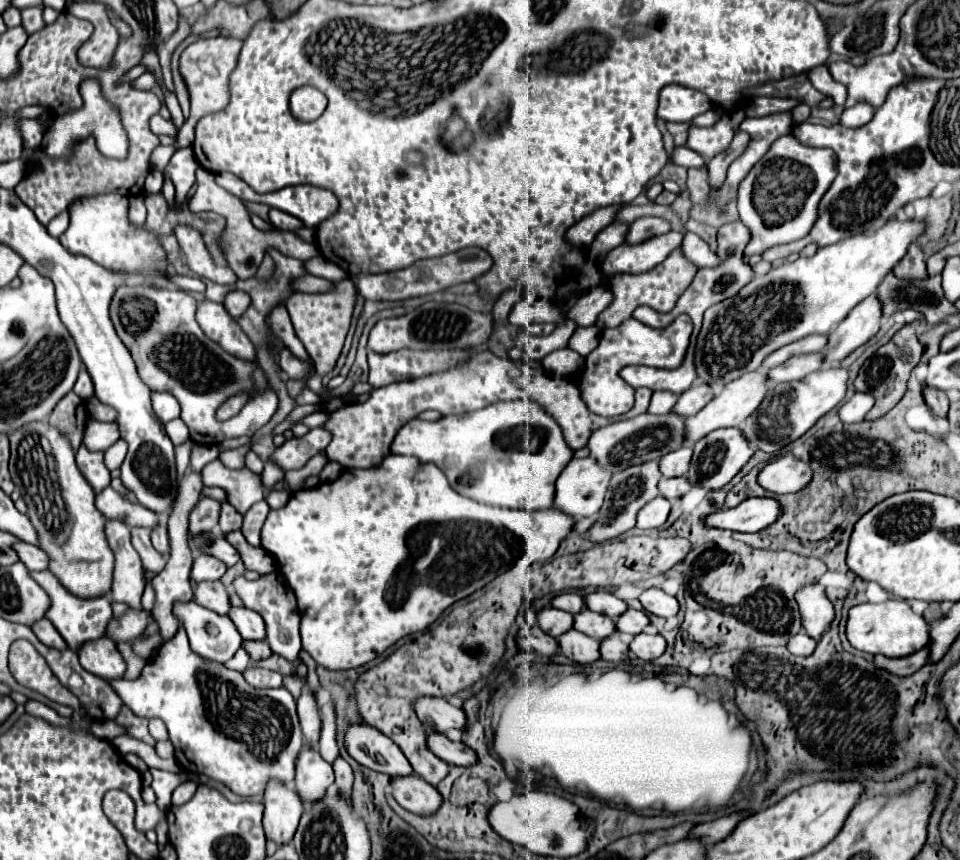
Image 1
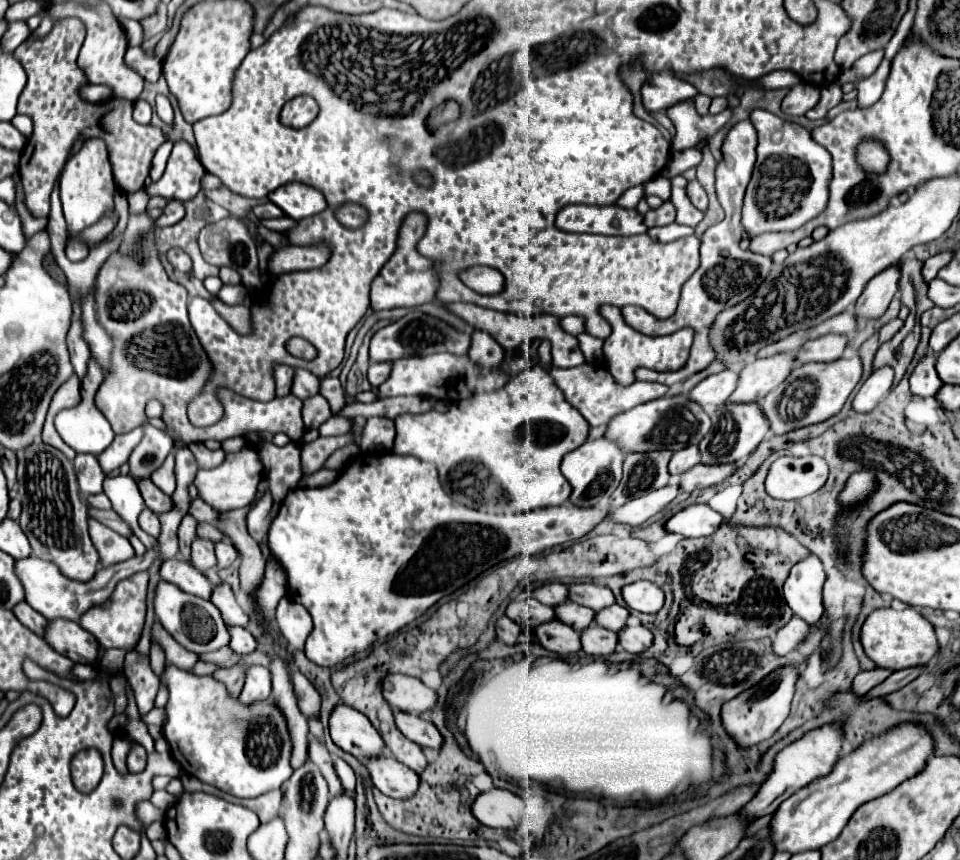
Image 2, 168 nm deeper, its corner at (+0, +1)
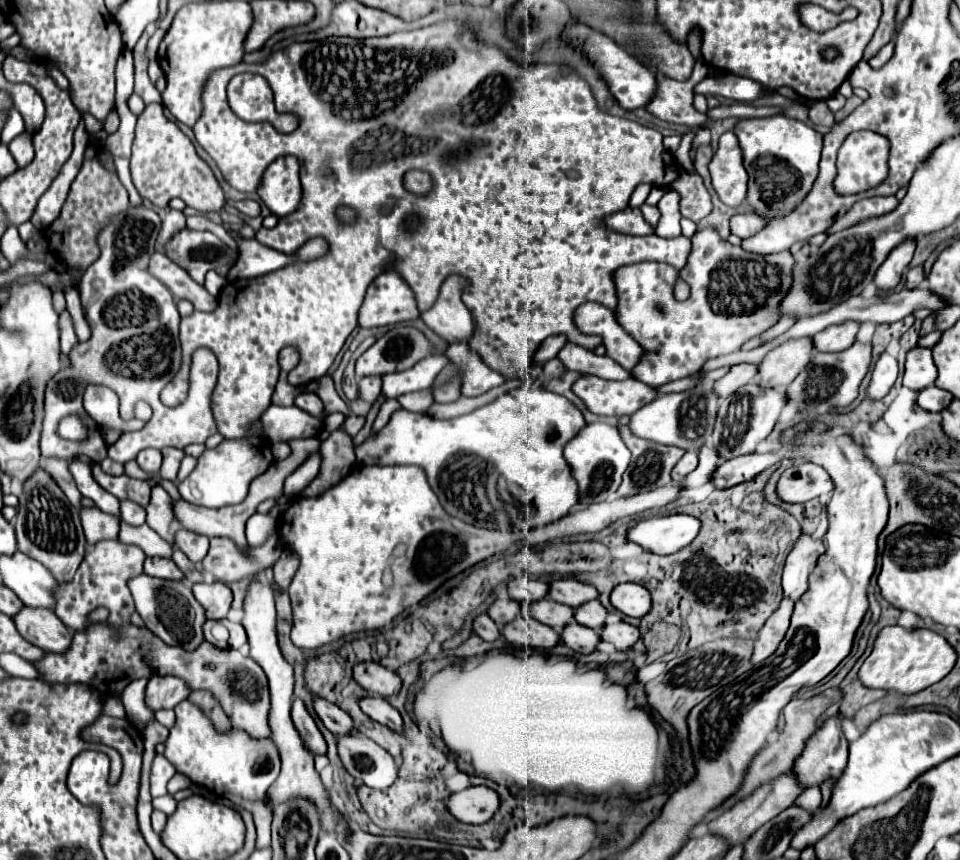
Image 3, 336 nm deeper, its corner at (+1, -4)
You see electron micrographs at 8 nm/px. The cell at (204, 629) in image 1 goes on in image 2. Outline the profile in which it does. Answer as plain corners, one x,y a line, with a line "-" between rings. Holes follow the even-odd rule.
166,581
158,583
156,597
154,597
154,613
156,613
156,619
162,623
162,627
182,647
186,647
188,651
194,651
198,655
218,651
230,643
230,633
220,617
220,611
210,601
188,595
188,593
176,589
176,585
172,585
172,583
166,583
-
188,609
192,609
192,613

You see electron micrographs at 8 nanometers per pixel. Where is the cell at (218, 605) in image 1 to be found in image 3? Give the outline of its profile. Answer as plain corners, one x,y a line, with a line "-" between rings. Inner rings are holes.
159,556
147,558
143,564
143,572
155,578
163,578
163,580
183,580
181,570
169,558
159,558

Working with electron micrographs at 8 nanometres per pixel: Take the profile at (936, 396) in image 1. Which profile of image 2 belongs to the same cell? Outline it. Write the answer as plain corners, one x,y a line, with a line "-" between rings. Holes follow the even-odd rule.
924,357
916,365
914,373
910,375
910,385
912,385
912,393
918,397
936,397
938,395
938,391
944,383
940,381
940,377
936,377
932,357

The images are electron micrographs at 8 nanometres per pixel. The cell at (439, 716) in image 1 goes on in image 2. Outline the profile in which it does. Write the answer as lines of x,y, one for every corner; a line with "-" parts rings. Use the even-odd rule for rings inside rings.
388,675
382,685
384,699
392,705
392,709
420,715
428,719
428,713
438,703
436,691
426,687
420,679
406,675

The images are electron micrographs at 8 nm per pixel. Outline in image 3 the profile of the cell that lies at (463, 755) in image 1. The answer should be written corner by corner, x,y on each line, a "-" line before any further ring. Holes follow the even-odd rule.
365,696
365,698
359,698
359,708
369,716
373,718
375,722
391,728
393,732
399,732
403,728
403,720
399,716
399,712
381,696

